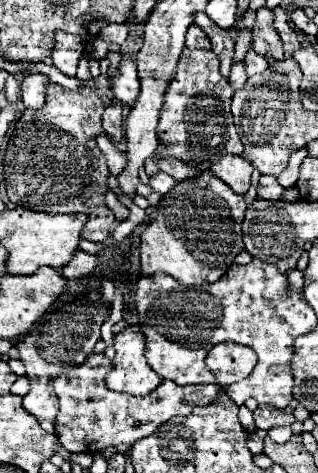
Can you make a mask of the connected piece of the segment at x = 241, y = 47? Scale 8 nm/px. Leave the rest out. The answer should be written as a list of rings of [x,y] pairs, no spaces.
[[[237,21],[237,23],[235,23],[235,29],[241,31],[241,37],[235,39],[235,55],[233,55],[233,61],[235,61],[235,63],[241,63],[241,61],[245,59],[245,53],[247,53],[247,49],[249,49],[249,45],[251,45],[251,31],[245,29],[243,21]]]

